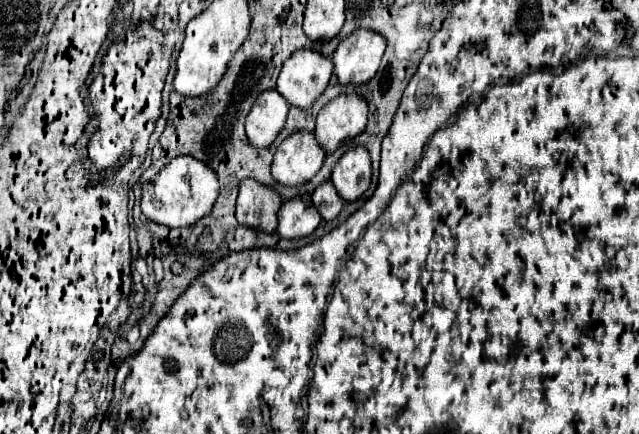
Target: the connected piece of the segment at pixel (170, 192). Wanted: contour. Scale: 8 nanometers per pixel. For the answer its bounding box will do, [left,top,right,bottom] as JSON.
[142,156,218,228]

